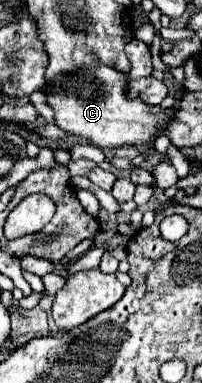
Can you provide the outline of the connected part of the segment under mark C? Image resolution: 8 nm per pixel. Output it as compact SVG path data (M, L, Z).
M96 61L94 67L82 67L74 73L56 77L52 83L42 87L42 93L46 95L46 103L54 109L54 125L64 133L84 137L102 149L118 149L126 145L146 149L148 141L166 131L178 111L162 109L154 113L154 105L128 95L128 83L128 73Z

